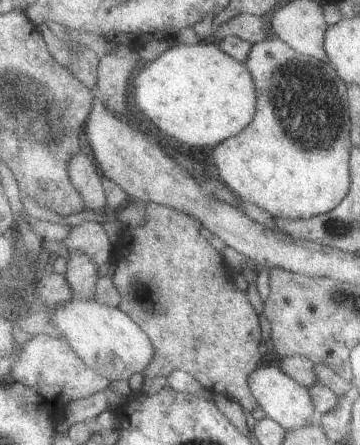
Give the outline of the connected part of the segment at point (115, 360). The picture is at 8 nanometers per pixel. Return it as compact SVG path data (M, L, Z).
M78 301L60 305L56 311L48 311L56 323L56 327L64 333L64 339L76 349L76 353L98 373L108 377L110 381L128 381L132 375L144 371L156 361L156 345L152 337L144 331L140 323L136 323L128 313L120 307L108 307L94 301Z

